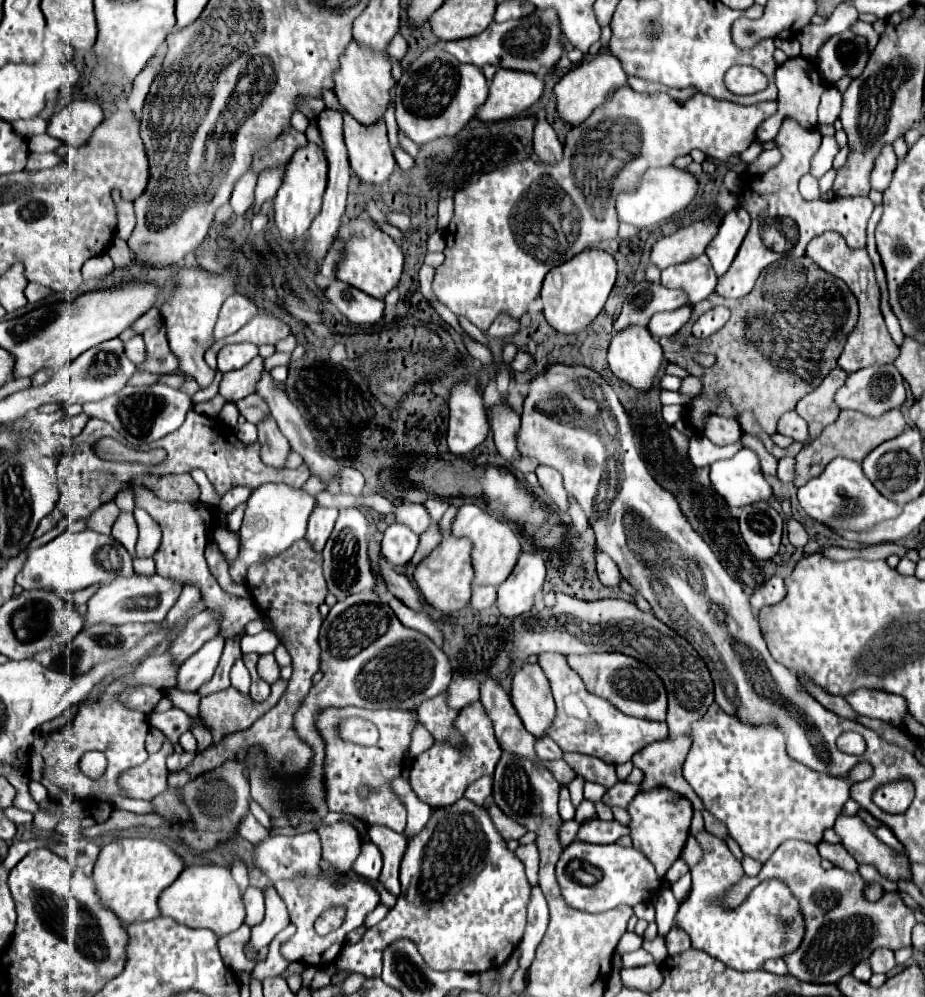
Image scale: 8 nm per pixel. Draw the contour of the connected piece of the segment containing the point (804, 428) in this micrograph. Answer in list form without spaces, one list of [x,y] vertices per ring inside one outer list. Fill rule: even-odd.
[[[788,411],[782,415],[780,423],[778,423],[778,433],[798,439],[798,441],[808,441],[810,433],[808,433],[808,425],[804,423],[804,419],[800,419],[800,415],[796,415],[796,411]]]

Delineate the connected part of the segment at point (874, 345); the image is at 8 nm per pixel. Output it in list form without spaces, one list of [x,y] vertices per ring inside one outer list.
[[[832,231],[832,233],[824,233],[824,235],[818,235],[816,239],[812,239],[808,243],[806,255],[812,261],[816,261],[818,267],[822,267],[824,271],[842,279],[848,285],[848,289],[854,293],[854,297],[858,299],[858,305],[860,305],[860,319],[858,319],[854,331],[848,335],[846,347],[838,359],[838,367],[844,369],[846,373],[852,373],[856,369],[870,367],[870,365],[892,363],[898,355],[898,345],[892,341],[892,337],[886,329],[882,311],[880,311],[880,287],[878,287],[878,281],[874,275],[874,265],[872,265],[872,259],[868,257],[868,251],[848,247],[844,243],[844,237],[836,235]]]

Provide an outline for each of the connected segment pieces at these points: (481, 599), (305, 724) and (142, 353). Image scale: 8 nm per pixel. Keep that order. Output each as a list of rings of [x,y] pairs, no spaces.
[[[486,585],[486,587],[474,587],[472,589],[472,599],[470,599],[470,607],[482,611],[488,609],[496,603],[496,587]]]
[[[374,591],[350,595],[330,609],[320,629],[320,647],[320,669],[324,677],[312,687],[294,721],[296,733],[304,737],[314,751],[322,751],[324,745],[316,727],[322,711],[348,705],[416,709],[426,699],[444,693],[452,681],[452,667],[444,651],[426,635],[404,627]]]
[[[136,335],[132,339],[124,342],[124,347],[126,347],[128,359],[134,365],[138,365],[138,363],[142,363],[146,359],[146,347],[141,335]]]

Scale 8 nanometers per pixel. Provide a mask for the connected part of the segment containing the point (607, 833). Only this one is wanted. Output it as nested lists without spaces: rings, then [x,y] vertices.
[[[598,817],[588,819],[582,823],[578,831],[578,839],[584,843],[616,843],[618,837],[626,835],[628,827],[620,825],[618,821],[604,821]]]

